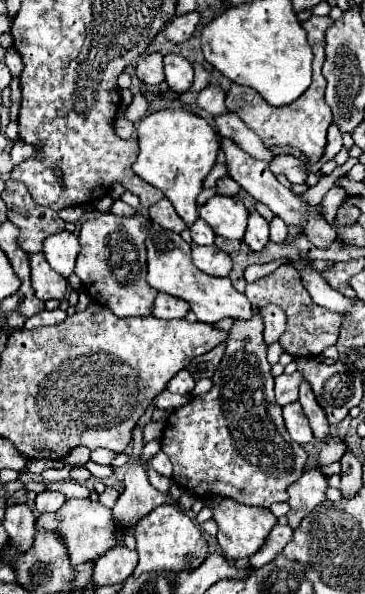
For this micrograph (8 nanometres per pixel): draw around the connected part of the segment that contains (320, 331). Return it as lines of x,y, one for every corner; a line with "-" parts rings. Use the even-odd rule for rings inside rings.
282,265
274,273
262,277
260,281
248,283
244,293
246,293
248,301
254,307
274,303
274,305
284,309
284,313
286,313
286,331
282,333
278,343
282,345
282,349
286,353
294,355
294,359
320,355
326,347
334,345
334,341
338,339
338,321
342,321
342,319
338,317
338,313
330,313
328,309
316,307
310,301
310,295
306,293
306,289
302,289
302,283
298,281
298,271
292,265

